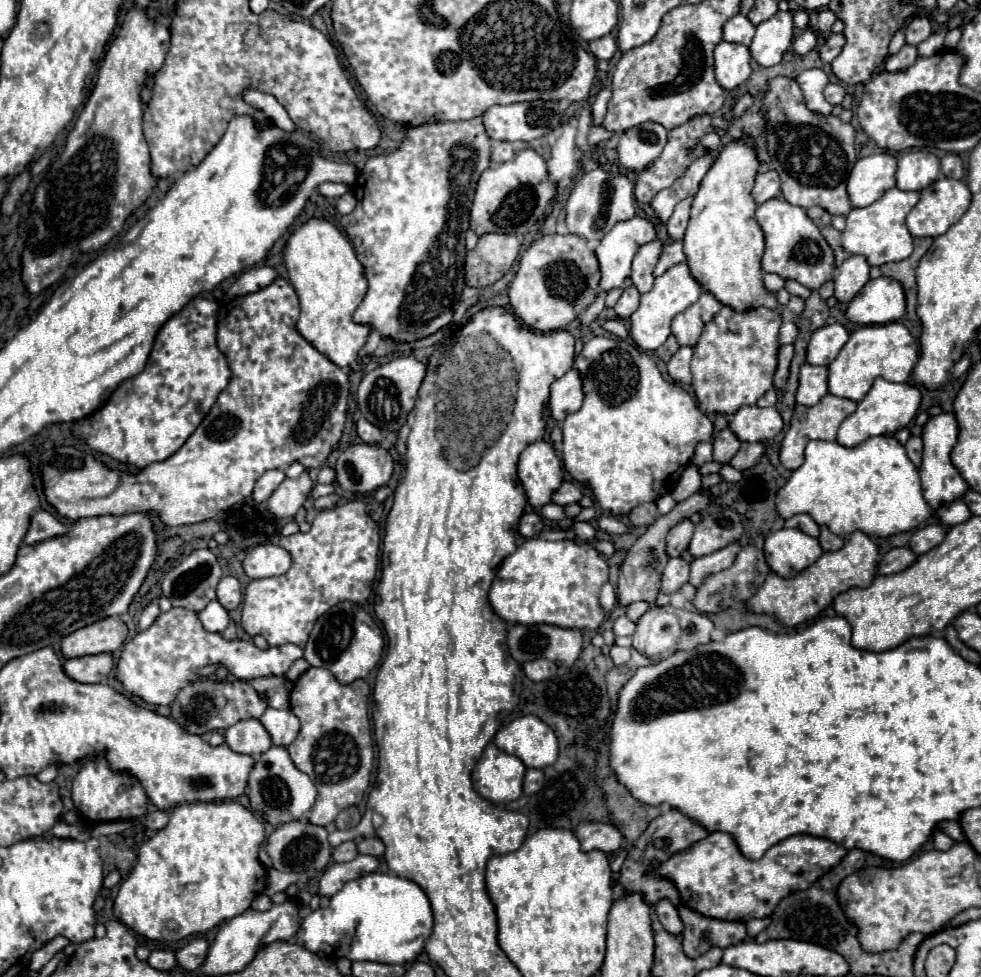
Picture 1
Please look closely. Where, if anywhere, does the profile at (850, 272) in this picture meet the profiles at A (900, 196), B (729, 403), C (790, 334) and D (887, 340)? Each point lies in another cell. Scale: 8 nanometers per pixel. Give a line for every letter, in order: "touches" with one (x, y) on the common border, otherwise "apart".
A: touches (864, 256)
B: apart
C: apart
D: apart

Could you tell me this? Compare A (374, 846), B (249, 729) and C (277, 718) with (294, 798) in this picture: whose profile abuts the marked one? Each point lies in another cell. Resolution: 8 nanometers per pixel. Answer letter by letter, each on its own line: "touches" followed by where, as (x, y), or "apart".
A: apart
B: touches (264, 751)
C: touches (279, 745)

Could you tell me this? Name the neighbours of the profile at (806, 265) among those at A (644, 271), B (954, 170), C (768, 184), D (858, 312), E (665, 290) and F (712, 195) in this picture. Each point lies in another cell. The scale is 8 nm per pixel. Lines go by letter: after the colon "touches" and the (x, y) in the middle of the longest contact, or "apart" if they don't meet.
A: apart
B: apart
C: touches (769, 199)
D: apart
E: apart
F: touches (764, 238)

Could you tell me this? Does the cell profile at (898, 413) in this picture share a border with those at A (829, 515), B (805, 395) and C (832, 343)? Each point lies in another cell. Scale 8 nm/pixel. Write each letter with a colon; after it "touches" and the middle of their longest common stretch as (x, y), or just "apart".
A: touches (862, 441)
B: apart
C: apart

